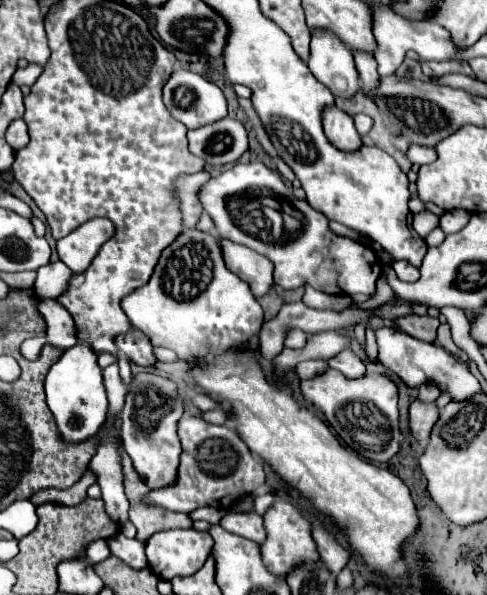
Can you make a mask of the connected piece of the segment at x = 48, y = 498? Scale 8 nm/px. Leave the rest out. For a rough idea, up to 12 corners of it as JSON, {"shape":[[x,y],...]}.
{"shape":[[86,470],[74,486],[66,490],[40,490],[32,496],[34,506],[58,502],[76,506],[86,498],[86,490],[96,476]]}

